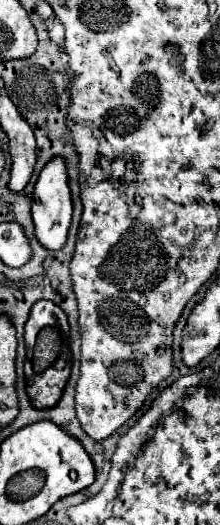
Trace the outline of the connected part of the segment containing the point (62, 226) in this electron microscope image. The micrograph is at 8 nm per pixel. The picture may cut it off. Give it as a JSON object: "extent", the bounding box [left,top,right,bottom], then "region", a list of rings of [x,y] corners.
{"extent":[32,158,72,250],"region":[[[54,158],[54,162],[48,162],[48,166],[40,172],[40,178],[36,182],[34,196],[32,196],[32,222],[34,222],[34,234],[38,242],[46,250],[60,250],[66,242],[70,218],[72,218],[72,200],[70,200],[66,166],[62,158]]]}

